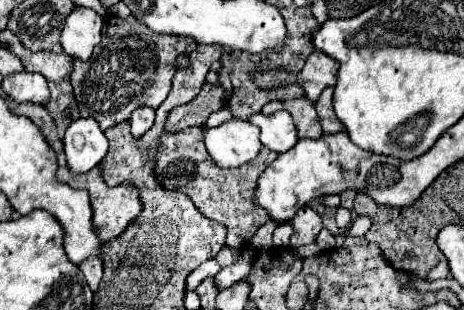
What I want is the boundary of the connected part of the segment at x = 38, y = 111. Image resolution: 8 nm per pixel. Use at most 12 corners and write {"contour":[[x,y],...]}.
{"contour":[[23,104],[23,114],[41,128],[55,152],[63,150],[45,104]]}

